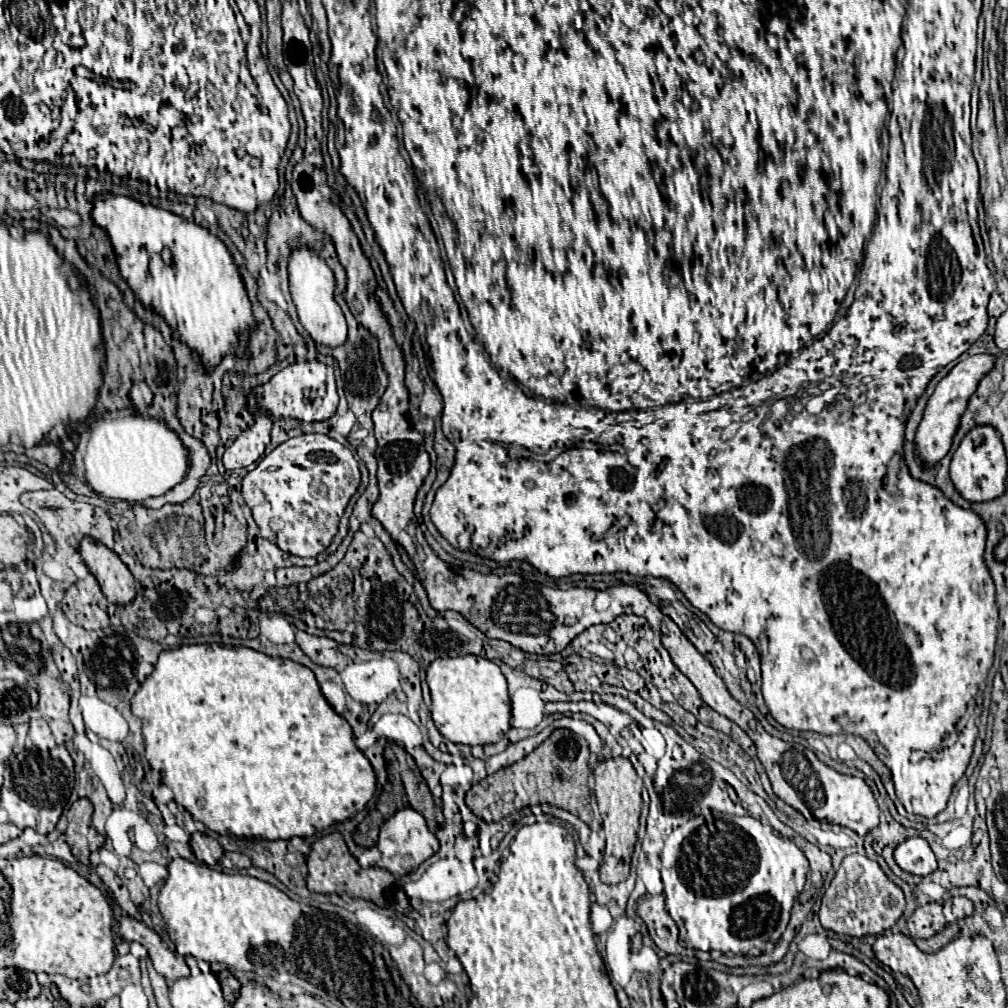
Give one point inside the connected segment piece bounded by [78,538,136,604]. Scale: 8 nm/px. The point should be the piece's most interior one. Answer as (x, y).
(117, 583)

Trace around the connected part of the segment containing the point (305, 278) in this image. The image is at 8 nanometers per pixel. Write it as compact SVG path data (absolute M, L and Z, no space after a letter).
M298 248L292 252L288 262L288 274L290 274L290 294L300 324L306 328L306 332L312 336L314 342L336 348L342 346L346 340L346 320L340 312L340 306L334 302L334 276L332 270L320 260L320 256L310 248Z

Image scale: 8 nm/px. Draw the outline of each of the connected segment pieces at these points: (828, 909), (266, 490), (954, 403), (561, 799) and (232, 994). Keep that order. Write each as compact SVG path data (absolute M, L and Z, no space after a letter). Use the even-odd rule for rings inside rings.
M850 854L842 860L832 884L822 896L820 922L826 930L860 938L892 928L896 920L904 914L904 910L904 892L882 872L878 862L862 854Z
M300 434L296 438L282 442L270 454L258 460L256 468L242 478L242 498L250 506L254 522L258 524L264 538L276 542L276 546L284 552L302 558L314 558L330 546L334 534L338 532L340 516L344 514L344 508L348 506L348 500L352 498L358 486L358 462L346 446L342 446L326 434Z
M988 354L970 356L970 358L962 360L962 362L958 362L958 364L950 370L950 374L938 382L934 394L930 396L930 400L928 400L928 404L926 404L924 418L922 418L920 428L918 428L918 432L916 432L918 458L920 458L922 464L932 466L932 464L940 462L940 460L946 456L946 452L950 450L952 438L954 438L954 434L956 434L960 416L962 416L962 412L966 410L968 398L974 394L980 378L984 376L984 372L988 372L988 368L992 368L994 362L996 362L996 358L994 358L994 356L988 356Z
M554 730L532 754L514 763L512 770L511 766L503 768L478 784L472 784L466 792L466 806L484 822L498 822L524 807L549 804L572 812L584 820L590 830L600 830L600 822L590 806L589 757L589 746L582 736L570 730Z
M222 970L222 972L218 974L218 982L220 982L220 986L222 986L224 1000L226 1000L228 1004L232 1004L232 1002L236 1000L236 996L240 994L240 982L238 982L228 970Z

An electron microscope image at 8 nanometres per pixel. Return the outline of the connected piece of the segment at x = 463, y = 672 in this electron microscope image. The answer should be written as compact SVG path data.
M478 656L438 658L428 666L432 718L440 734L456 744L496 744L510 730L510 696L500 668Z

